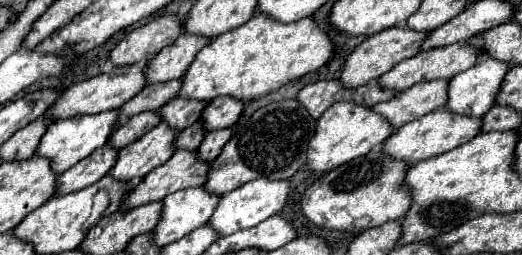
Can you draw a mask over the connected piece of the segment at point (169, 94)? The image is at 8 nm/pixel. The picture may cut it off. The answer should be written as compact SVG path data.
M172 80L172 82L162 82L156 86L146 86L136 98L132 98L130 102L126 102L120 108L120 124L124 124L130 116L140 114L144 110L160 110L160 106L164 106L166 102L170 102L172 98L176 98L178 90L180 90L180 80Z

